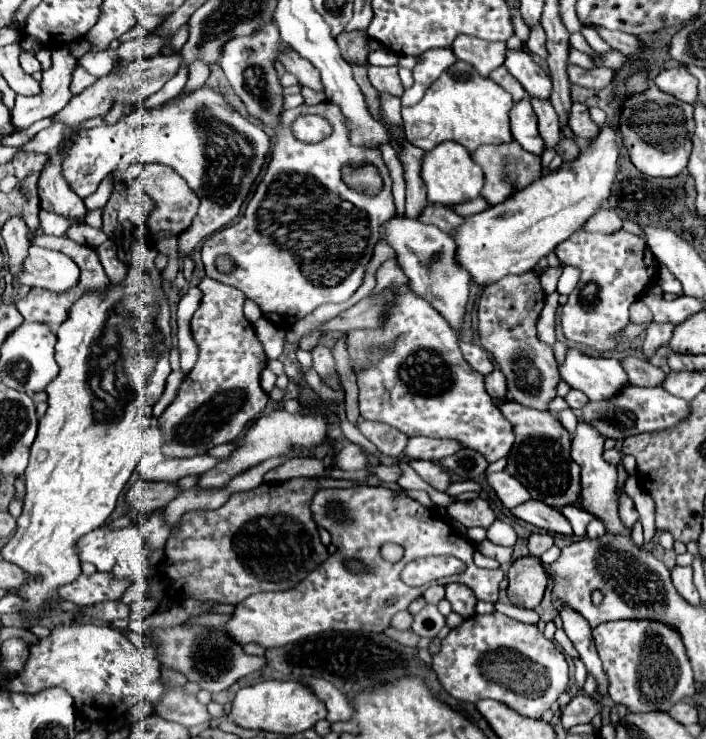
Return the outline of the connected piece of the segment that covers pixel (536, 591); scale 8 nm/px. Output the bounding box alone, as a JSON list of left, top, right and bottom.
[508,556,548,610]

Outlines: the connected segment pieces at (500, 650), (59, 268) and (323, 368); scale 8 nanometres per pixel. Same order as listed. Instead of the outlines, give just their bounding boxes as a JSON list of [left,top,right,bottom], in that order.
[[432,612,568,718],[18,244,80,292],[312,344,336,378]]

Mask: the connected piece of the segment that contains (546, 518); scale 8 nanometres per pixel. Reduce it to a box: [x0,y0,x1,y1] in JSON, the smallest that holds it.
[512,500,572,536]

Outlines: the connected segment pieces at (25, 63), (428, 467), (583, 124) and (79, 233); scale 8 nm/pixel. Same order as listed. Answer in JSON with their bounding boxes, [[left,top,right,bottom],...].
[[20,50,40,74],[408,460,450,492],[568,102,598,140],[64,224,108,248]]

